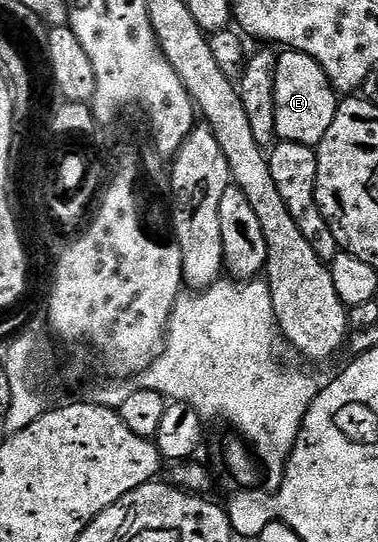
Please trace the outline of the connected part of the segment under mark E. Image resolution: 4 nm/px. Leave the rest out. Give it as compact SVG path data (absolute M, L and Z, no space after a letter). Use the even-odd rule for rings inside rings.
M287 49L279 52L274 79L275 138L285 143L297 143L316 149L334 125L338 92L326 77L322 65L301 51Z

